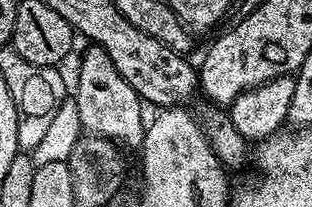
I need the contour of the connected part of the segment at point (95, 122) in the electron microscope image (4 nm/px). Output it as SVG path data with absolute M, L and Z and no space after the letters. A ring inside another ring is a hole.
M87 46L84 50L83 57L79 60L79 81L73 84L73 99L77 102L77 114L81 114L81 126L88 137L114 140L116 144L126 146L128 149L129 147L138 149L142 145L145 127L144 101L134 92L129 82L117 72L112 59L103 48Z

